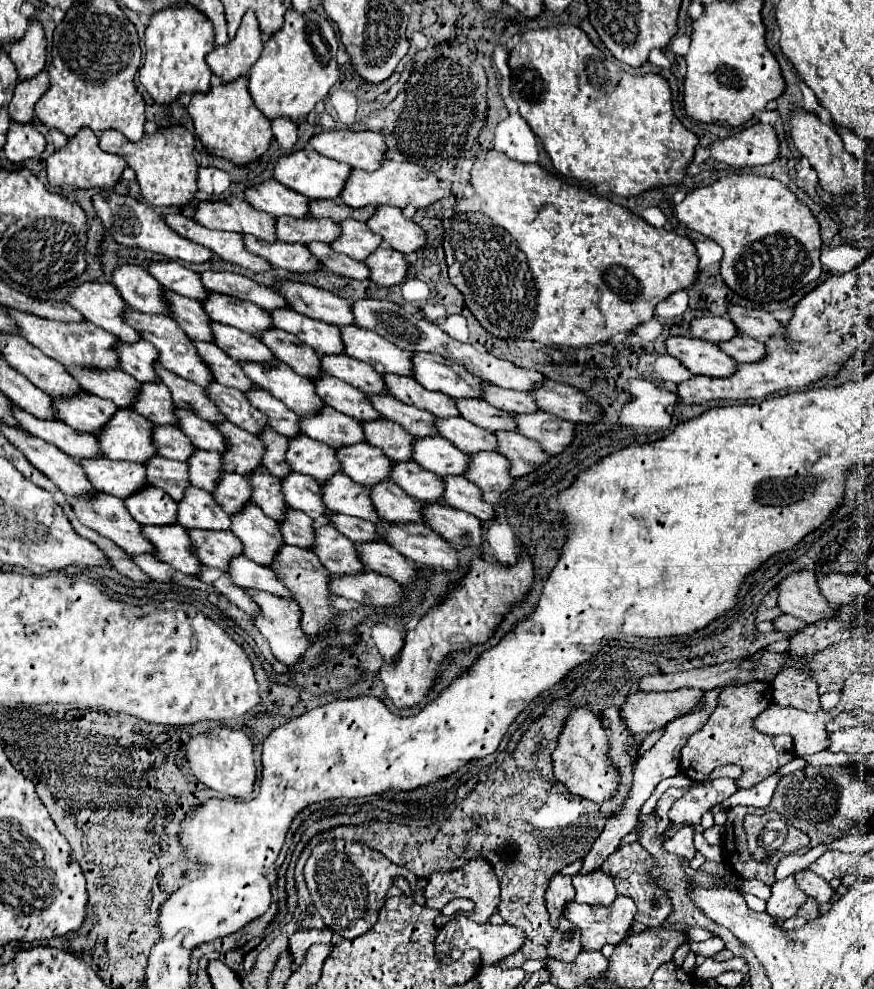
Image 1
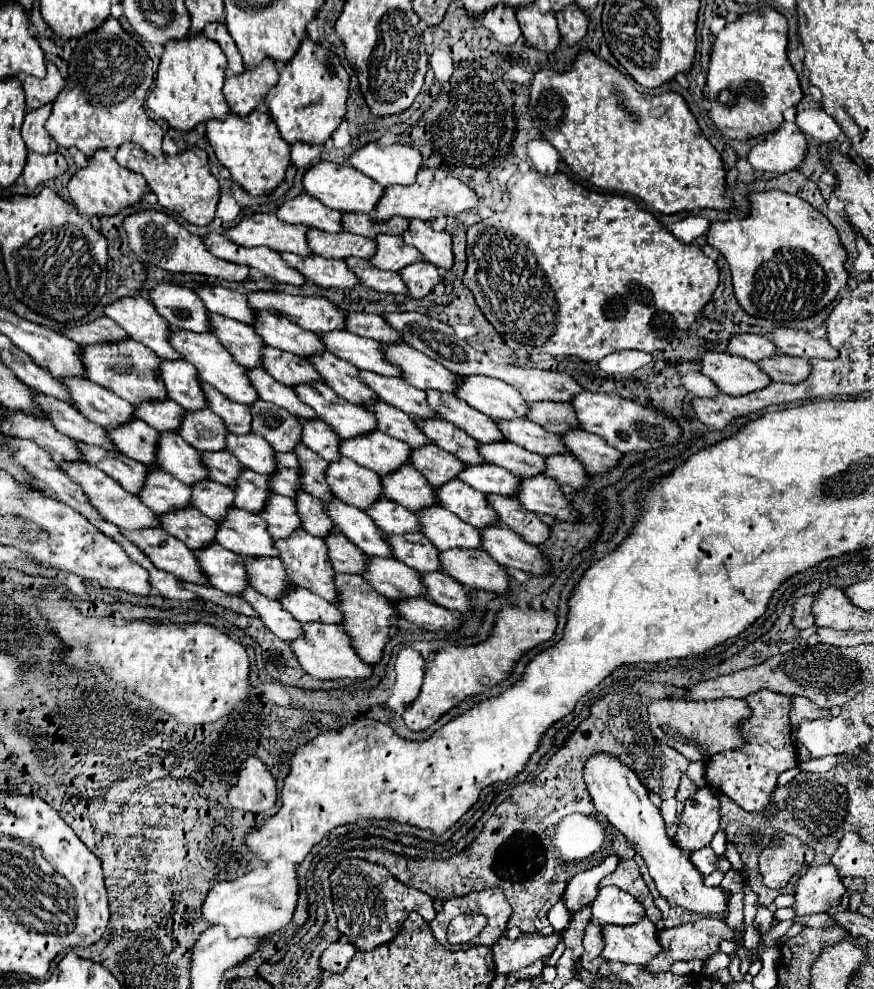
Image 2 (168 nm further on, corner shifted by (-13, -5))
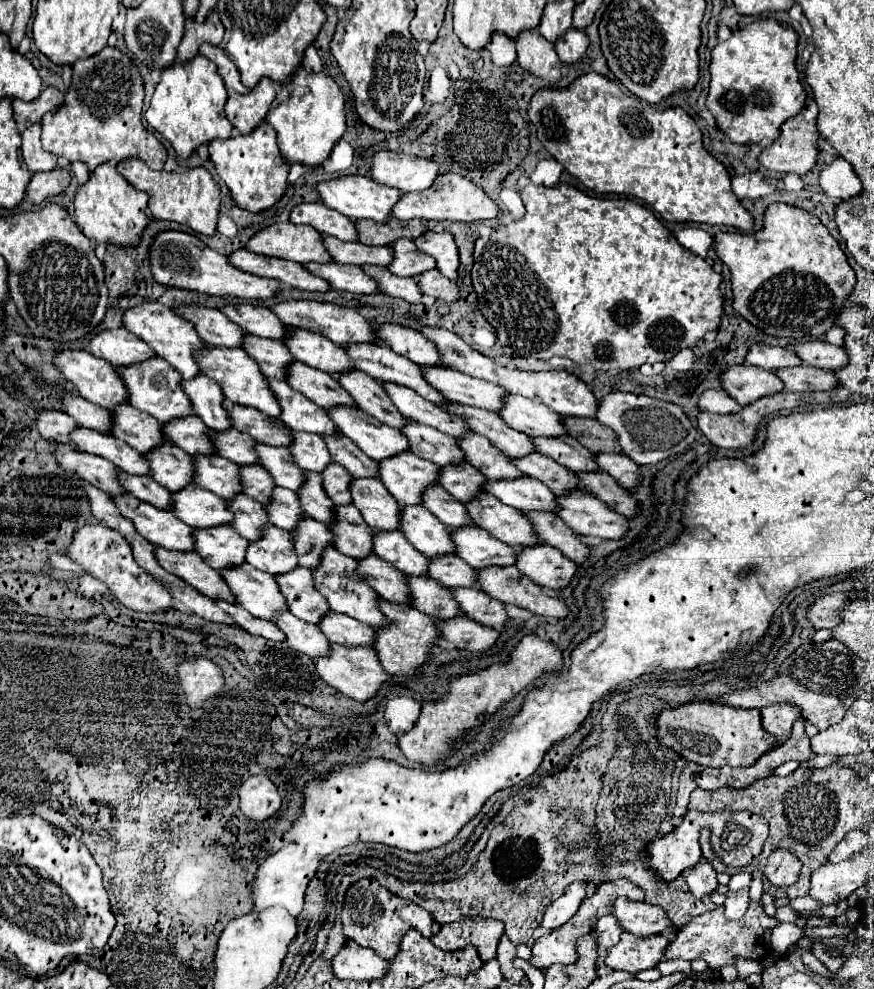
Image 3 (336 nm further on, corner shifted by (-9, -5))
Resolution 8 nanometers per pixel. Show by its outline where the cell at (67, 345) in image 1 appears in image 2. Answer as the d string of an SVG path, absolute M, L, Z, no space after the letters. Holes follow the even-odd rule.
M124 338L118 342L98 342L98 344L86 344L82 346L82 362L84 362L84 376L108 390L112 390L116 396L124 398L130 404L138 404L144 400L166 400L164 382L156 378L156 366L160 364L160 358L148 350L144 344Z

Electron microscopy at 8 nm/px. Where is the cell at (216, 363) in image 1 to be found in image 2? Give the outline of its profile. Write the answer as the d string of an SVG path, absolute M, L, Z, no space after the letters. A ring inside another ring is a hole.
M248 368L248 378L250 378L250 384L254 386L254 390L258 392L260 400L272 402L272 404L276 404L276 406L280 406L300 418L314 418L316 416L316 414L312 414L312 410L308 410L308 406L304 406L300 402L300 398L292 392L292 388L276 382L270 374L264 374L264 370Z

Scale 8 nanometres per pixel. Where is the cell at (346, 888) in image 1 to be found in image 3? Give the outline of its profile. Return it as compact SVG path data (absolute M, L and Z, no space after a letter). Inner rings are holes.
M372 878L358 880L354 886L348 888L342 922L344 934L350 940L358 942L360 946L372 948L384 960L392 960L398 954L400 942L410 928L416 928L424 938L432 936L432 916L424 908L418 908L414 902L404 902L402 898L396 898Z

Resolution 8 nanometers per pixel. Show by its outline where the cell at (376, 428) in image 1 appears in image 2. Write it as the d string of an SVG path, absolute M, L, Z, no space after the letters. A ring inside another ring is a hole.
M424 444L420 448L414 448L410 454L410 464L416 466L416 470L422 472L432 486L440 486L440 482L456 478L460 466L464 466L456 456L448 454L436 444Z

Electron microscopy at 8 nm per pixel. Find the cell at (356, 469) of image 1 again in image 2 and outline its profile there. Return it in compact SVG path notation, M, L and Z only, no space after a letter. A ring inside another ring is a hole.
M402 464L398 470L380 476L380 484L384 498L398 502L412 512L428 502L436 502L436 494L428 480L410 464Z

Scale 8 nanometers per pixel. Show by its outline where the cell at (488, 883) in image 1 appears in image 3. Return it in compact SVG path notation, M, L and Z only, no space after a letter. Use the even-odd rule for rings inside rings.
M464 920L452 926L442 926L440 932L434 934L430 940L440 950L462 950L468 944L472 944L482 960L492 960L496 958L496 946L502 934L504 934L502 922Z

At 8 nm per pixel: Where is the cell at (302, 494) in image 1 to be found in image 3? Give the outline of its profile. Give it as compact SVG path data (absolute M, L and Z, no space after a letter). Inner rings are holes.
M398 530L392 534L376 532L374 554L408 576L428 576L428 562L432 562L428 556L418 552Z

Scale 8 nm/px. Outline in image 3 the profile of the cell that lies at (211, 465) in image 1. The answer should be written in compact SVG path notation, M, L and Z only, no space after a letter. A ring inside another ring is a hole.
M274 488L274 494L272 494L272 500L270 504L264 506L268 516L270 516L270 522L274 526L280 526L282 530L296 530L298 528L298 522L306 516L304 510L300 508L300 498L296 492L292 490L286 490L286 488Z

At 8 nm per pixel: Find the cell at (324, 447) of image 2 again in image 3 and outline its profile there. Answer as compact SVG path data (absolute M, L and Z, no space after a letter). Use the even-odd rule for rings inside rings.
M324 438L334 462L340 462L354 478L378 478L378 462L372 462L350 438Z

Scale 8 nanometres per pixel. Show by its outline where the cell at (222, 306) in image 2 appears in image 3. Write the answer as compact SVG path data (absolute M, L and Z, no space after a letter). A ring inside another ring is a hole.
M232 304L222 308L222 312L228 314L228 318L232 318L248 334L280 342L288 334L288 326L280 318L276 318L270 308L254 304Z

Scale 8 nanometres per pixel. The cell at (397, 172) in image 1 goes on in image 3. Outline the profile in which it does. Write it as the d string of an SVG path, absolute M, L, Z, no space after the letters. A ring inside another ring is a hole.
M440 174L432 188L424 192L412 192L412 194L402 194L400 202L392 208L394 218L398 220L450 220L450 222L474 222L474 220L492 220L498 216L498 206L494 204L492 198L484 194L484 190L476 184L472 184L468 178L460 174Z

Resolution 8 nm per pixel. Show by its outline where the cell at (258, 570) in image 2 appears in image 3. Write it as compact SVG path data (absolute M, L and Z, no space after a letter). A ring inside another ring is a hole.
M298 566L296 570L282 574L276 580L278 580L280 590L288 598L290 612L296 618L318 624L320 618L324 618L330 612L326 598L314 588L312 570L304 570L304 568Z

